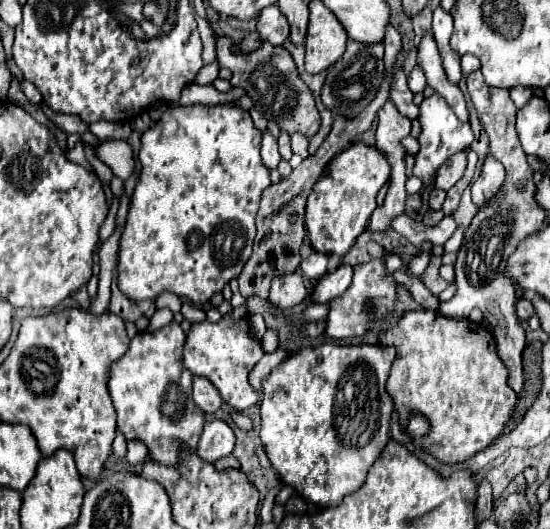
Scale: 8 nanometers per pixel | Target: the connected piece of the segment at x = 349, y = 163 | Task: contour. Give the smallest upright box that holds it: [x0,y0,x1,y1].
[306,142,390,256]

